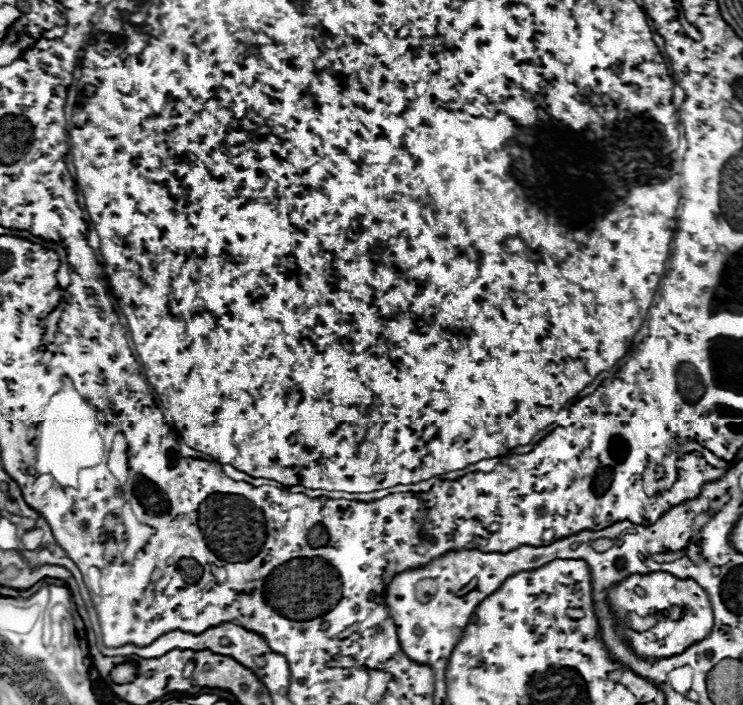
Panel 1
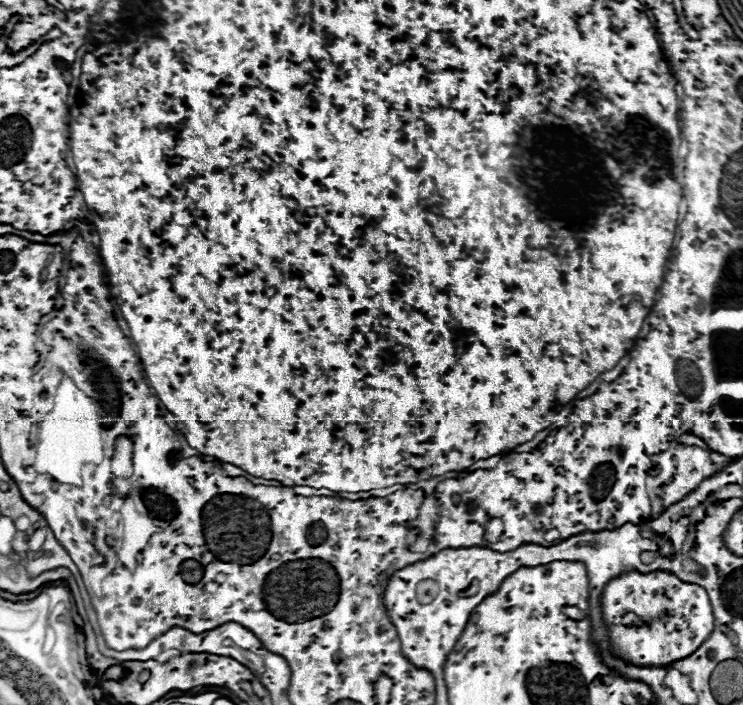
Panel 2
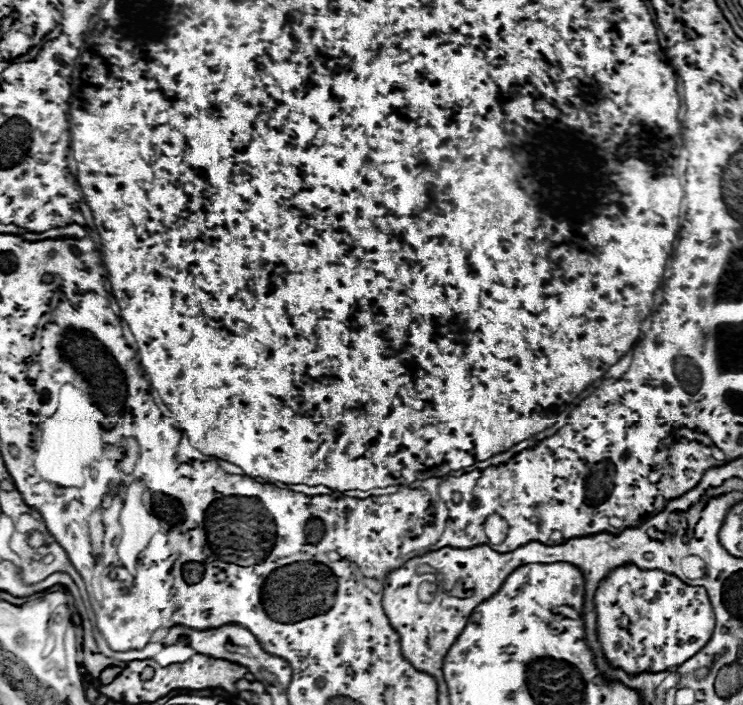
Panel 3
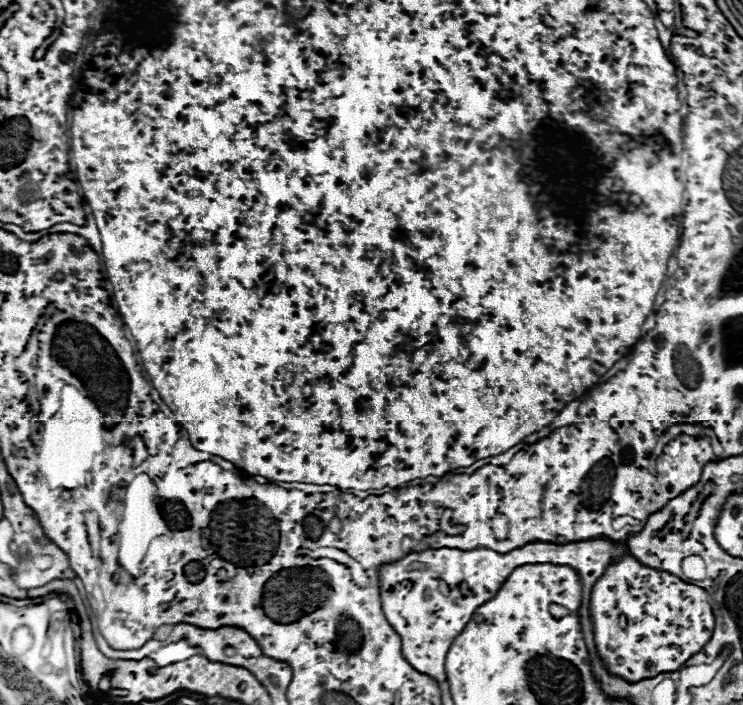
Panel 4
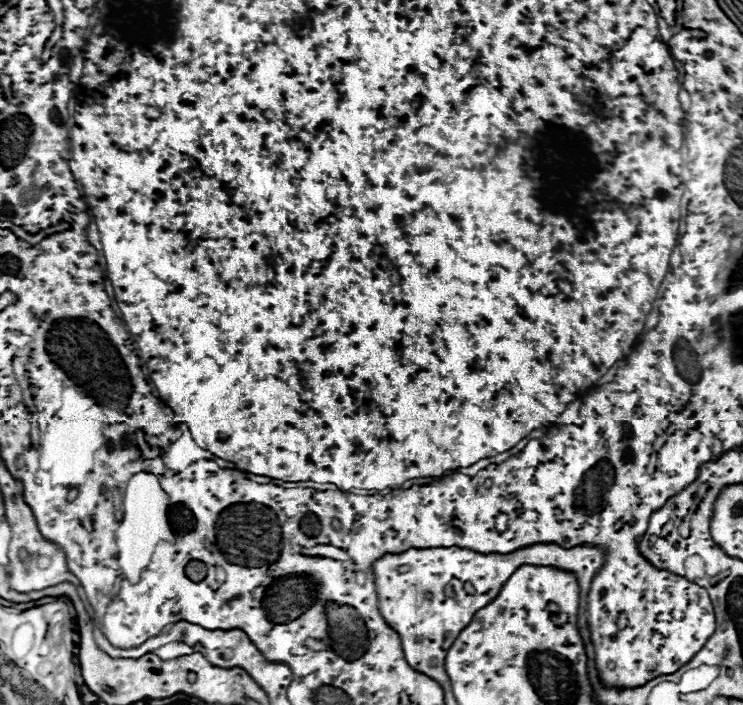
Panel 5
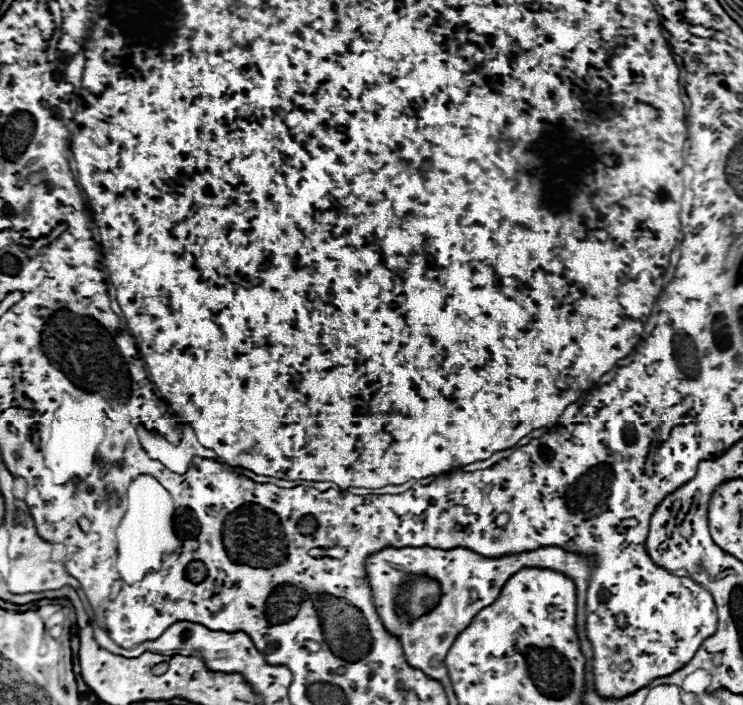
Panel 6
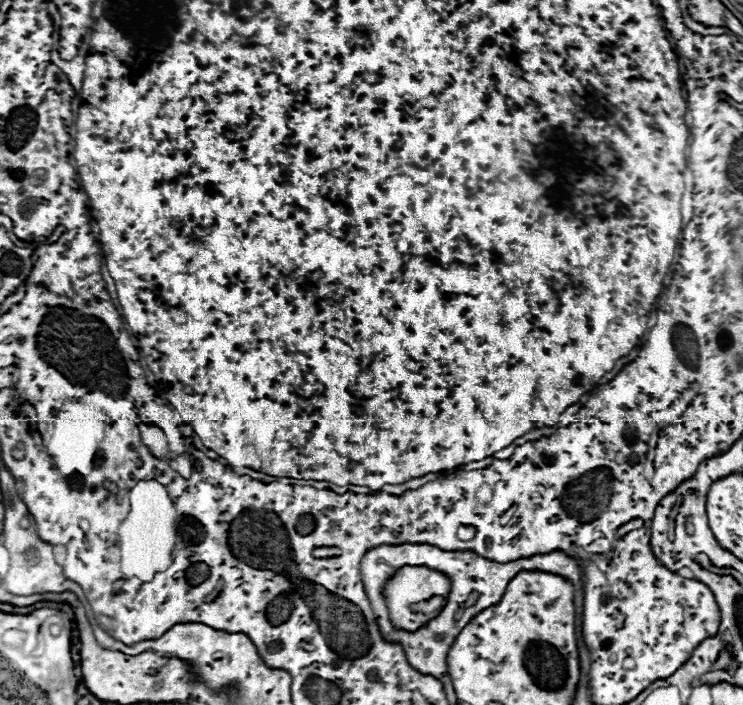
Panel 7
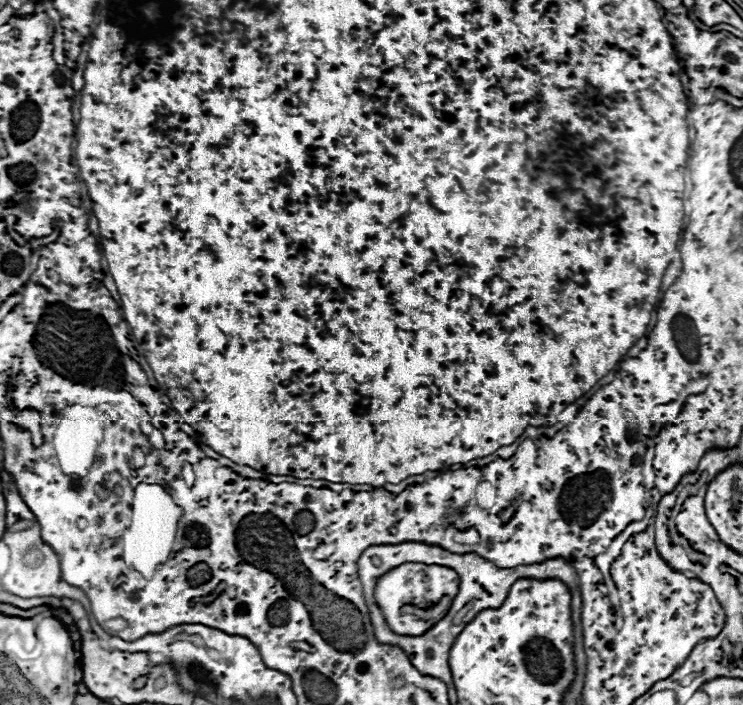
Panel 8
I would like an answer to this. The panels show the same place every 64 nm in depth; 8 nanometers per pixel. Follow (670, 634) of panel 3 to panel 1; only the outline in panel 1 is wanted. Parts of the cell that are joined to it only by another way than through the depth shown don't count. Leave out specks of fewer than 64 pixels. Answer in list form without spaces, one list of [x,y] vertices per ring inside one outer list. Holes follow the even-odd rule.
[[[668,572],[632,574],[624,578],[620,584],[612,586],[608,598],[618,618],[620,630],[632,644],[634,652],[642,658],[666,658],[680,654],[690,644],[706,638],[714,628],[714,612],[708,592],[694,580],[680,580]],[[630,612],[638,616],[658,616],[658,622],[644,632],[636,632],[632,628],[626,628],[626,624],[620,624],[620,620],[624,620]]]

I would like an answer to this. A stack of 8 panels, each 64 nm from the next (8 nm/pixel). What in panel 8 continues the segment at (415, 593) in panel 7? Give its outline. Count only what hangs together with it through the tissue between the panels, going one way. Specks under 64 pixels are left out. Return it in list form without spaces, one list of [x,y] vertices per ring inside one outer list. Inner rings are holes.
[[[406,562],[406,564],[400,564],[398,568],[386,572],[378,580],[378,584],[376,584],[376,602],[378,602],[385,619],[389,619],[388,626],[390,626],[392,632],[418,636],[418,634],[424,634],[430,628],[430,624],[428,626],[416,626],[414,616],[408,618],[408,614],[400,614],[400,609],[405,605],[428,608],[428,606],[436,604],[442,596],[446,596],[446,592],[456,592],[456,588],[458,588],[458,576],[456,576],[456,572],[452,568],[446,568],[446,566],[436,568],[436,566]]]

